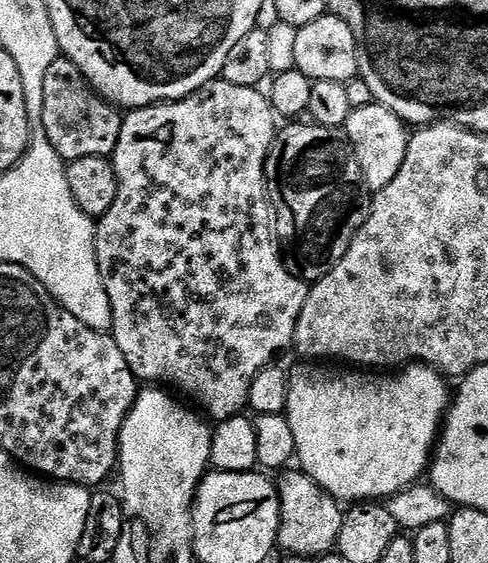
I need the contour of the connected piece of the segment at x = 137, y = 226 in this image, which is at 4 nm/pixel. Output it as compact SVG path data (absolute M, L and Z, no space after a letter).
M219 77L182 99L133 108L122 120L120 137L116 141L112 156L118 182L116 201L112 201L112 209L108 209L108 213L104 213L97 220L94 229L96 257L102 280L108 289L108 301L112 305L112 334L116 345L120 345L120 353L124 353L135 380L151 379L154 382L151 384L169 385L175 392L183 391L178 393L187 400L195 399L190 401L197 404L214 421L230 419L233 415L243 414L247 410L248 393L256 373L271 366L277 360L274 358L286 346L289 348L293 344L296 321L308 290L307 284L302 284L282 264L283 252L272 230L272 204L266 190L266 155L274 143L276 112L271 107L269 98L263 92L261 95L258 90L257 86L232 85L228 80Z

